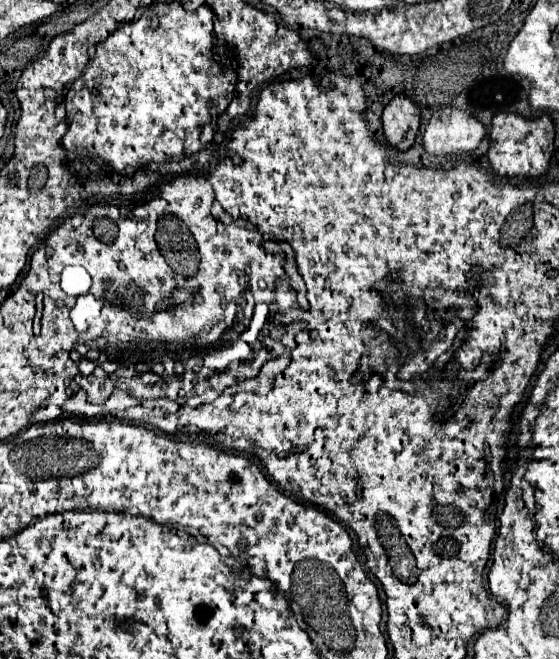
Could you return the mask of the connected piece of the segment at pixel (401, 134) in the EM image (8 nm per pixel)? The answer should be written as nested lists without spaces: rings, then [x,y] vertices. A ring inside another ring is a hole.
[[[396,96],[382,114],[386,142],[396,150],[408,150],[414,144],[420,126],[418,108],[404,96]]]

